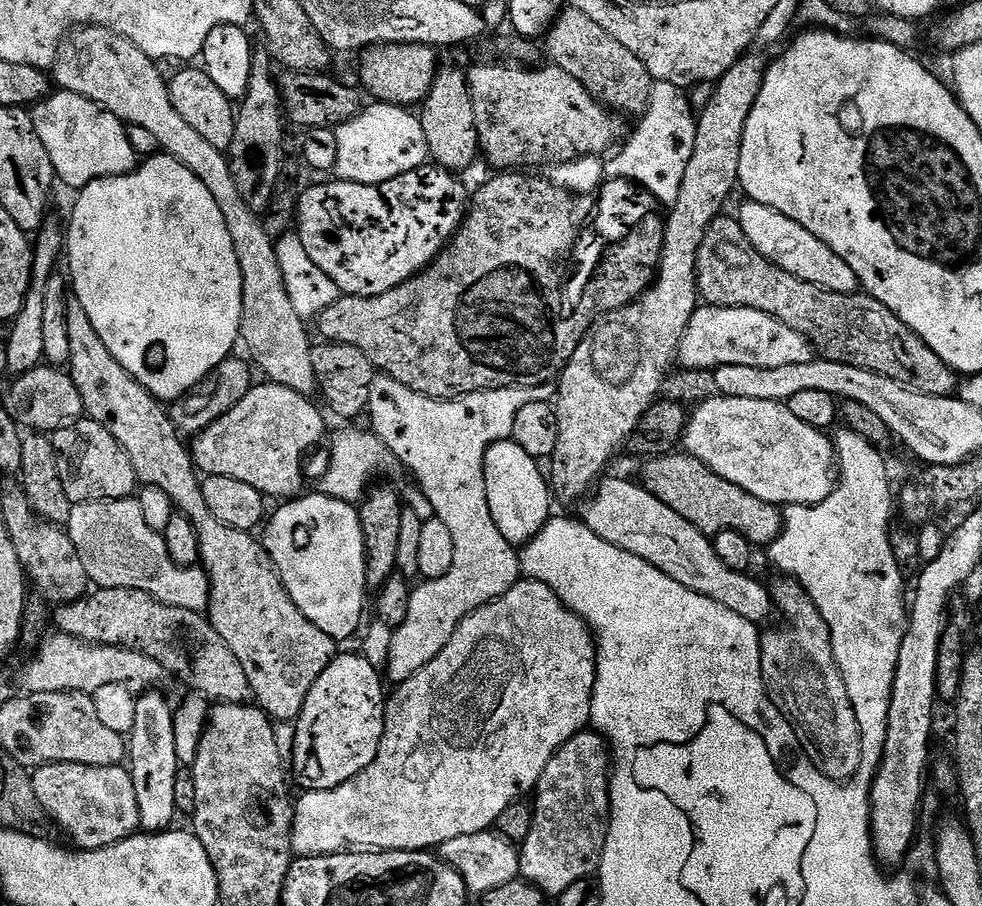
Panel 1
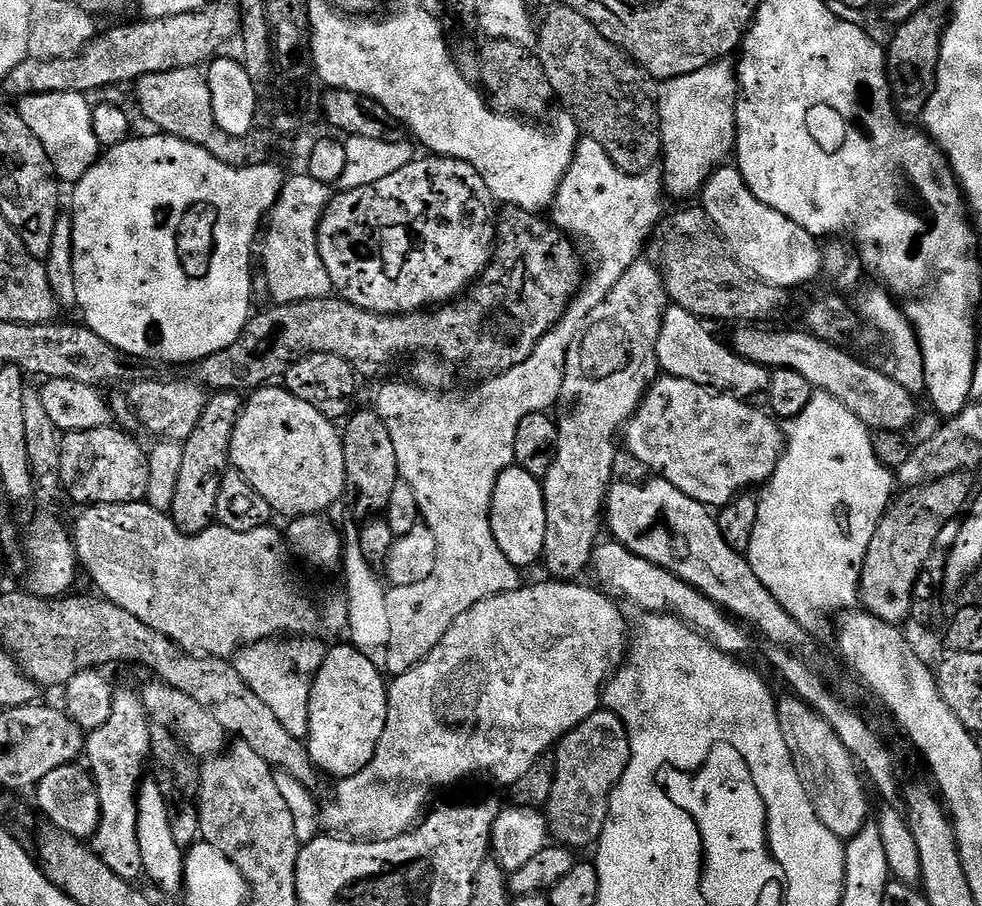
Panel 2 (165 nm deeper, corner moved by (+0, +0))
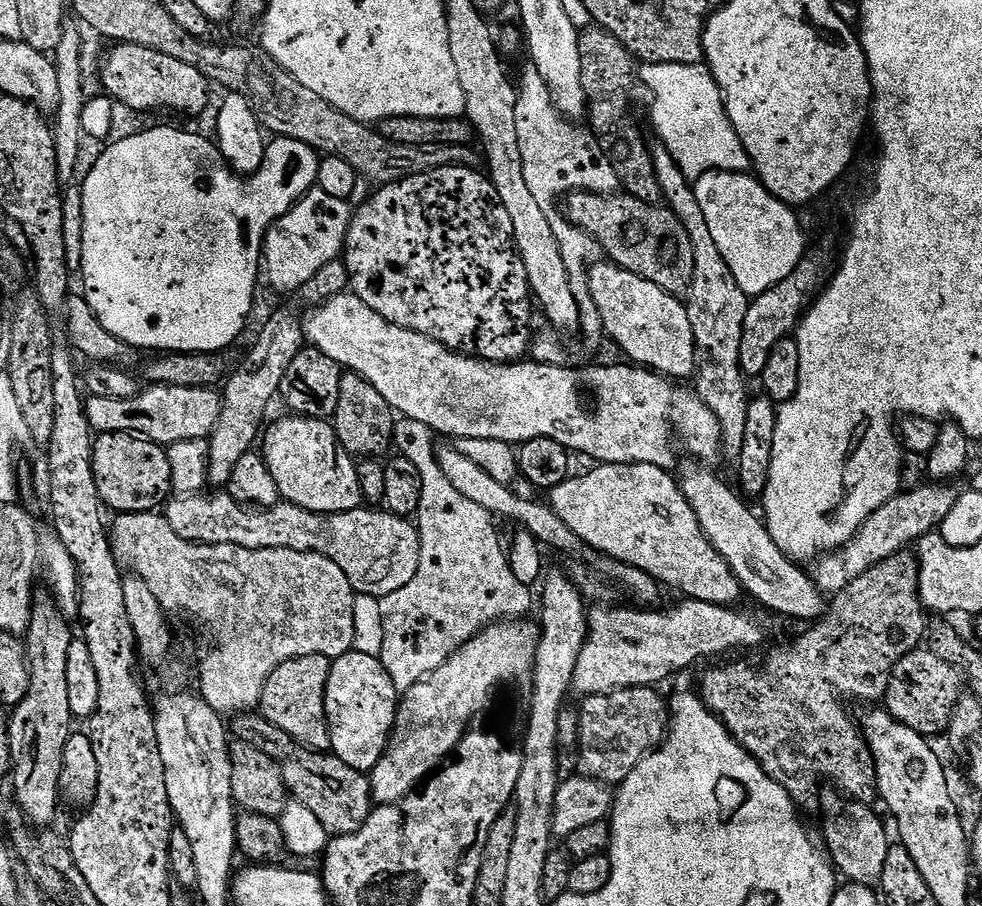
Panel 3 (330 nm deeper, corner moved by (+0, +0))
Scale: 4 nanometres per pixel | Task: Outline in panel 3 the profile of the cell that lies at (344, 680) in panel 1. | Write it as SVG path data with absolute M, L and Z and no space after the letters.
M351 651L332 661L330 678L326 682L326 718L332 755L342 758L346 766L354 766L354 770L371 773L388 749L397 707L396 687L380 659Z

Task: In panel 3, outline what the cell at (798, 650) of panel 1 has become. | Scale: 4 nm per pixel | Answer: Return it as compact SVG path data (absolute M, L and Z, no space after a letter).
M825 787L819 793L819 800L825 816L823 847L831 863L838 869L839 875L853 884L879 885L882 878L882 862L886 862L886 850L890 846L883 822L868 809L871 807L867 803L853 802L841 795L835 787Z

